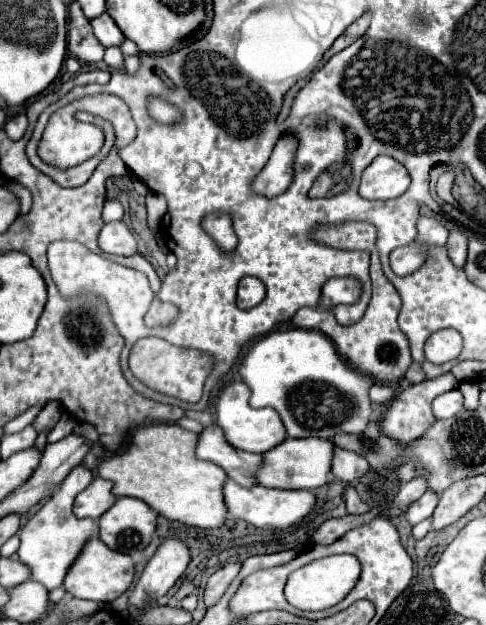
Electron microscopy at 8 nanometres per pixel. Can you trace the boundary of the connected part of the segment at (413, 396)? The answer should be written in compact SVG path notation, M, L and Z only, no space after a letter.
M447 372L443 376L437 376L437 378L431 378L431 380L425 380L421 384L415 384L415 386L409 386L405 388L403 392L399 392L383 410L381 414L381 420L379 420L379 428L381 432L387 436L391 436L391 440L395 440L397 444L411 444L415 440L419 440L433 424L435 424L435 414L433 414L433 408L431 408L431 402L435 396L447 392L447 390L453 390L457 388L459 382L457 378Z

